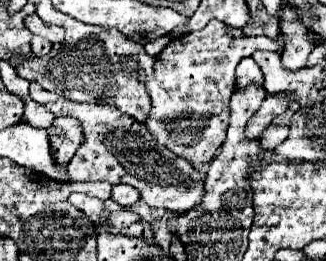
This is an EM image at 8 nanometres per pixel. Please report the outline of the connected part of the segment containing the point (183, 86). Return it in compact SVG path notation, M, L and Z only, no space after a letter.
M212 19L204 29L176 37L168 43L168 47L156 57L156 65L154 65L154 77L150 77L150 81L146 83L146 91L152 99L152 109L150 109L150 117L146 121L146 127L150 129L150 133L154 133L154 137L166 145L172 153L176 153L178 157L186 157L186 161L190 161L192 165L196 163L206 163L212 161L216 149L222 145L224 137L226 137L226 129L228 129L228 103L230 97L234 93L234 83L230 83L230 79L234 79L234 69L240 63L240 59L250 57L254 51L258 49L266 49L266 51L282 51L284 43L280 41L270 41L268 37L230 37L226 33L226 25L218 19Z

